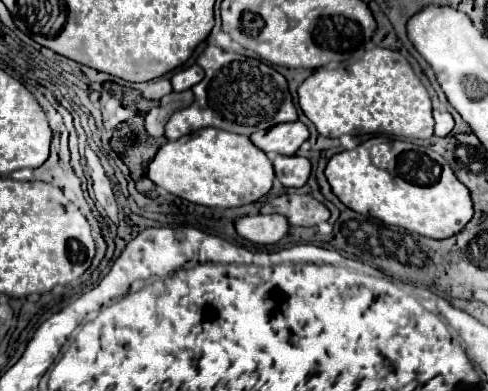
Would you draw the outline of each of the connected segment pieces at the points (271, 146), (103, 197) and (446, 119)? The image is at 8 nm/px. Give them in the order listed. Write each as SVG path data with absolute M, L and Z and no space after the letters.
M303 122L277 124L269 130L269 134L261 130L251 136L253 144L261 148L271 161L279 155L294 155L307 138L309 138L309 130Z
M87 148L85 150L85 156L87 156L87 166L89 166L89 172L91 172L91 180L93 180L93 190L95 190L95 198L97 202L103 206L105 214L117 224L117 204L115 204L115 196L113 196L113 188L111 188L111 182L99 162L99 156Z
M433 110L433 118L435 118L435 136L445 136L453 130L453 116L449 112Z

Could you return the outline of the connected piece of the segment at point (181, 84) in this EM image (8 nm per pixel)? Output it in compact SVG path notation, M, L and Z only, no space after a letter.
M193 64L189 68L181 68L177 70L173 76L171 76L171 84L173 84L173 90L175 92L183 92L183 90L189 90L193 88L197 82L203 80L203 70Z

